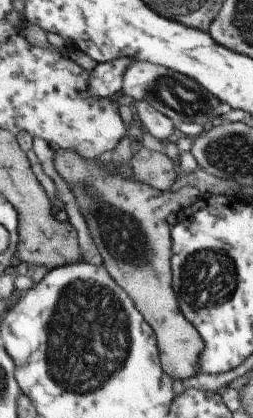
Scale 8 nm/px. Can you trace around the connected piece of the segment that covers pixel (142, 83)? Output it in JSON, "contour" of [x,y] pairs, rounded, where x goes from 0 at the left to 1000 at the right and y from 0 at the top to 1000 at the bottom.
{"contour":[[[530,146],[502,163],[474,230],[534,237],[542,244],[581,242],[597,256],[656,275],[688,294],[692,309],[715,294],[787,294],[787,299],[826,304],[874,292],[874,275],[913,263],[901,249],[866,242],[767,189],[652,158],[569,146]]]}

